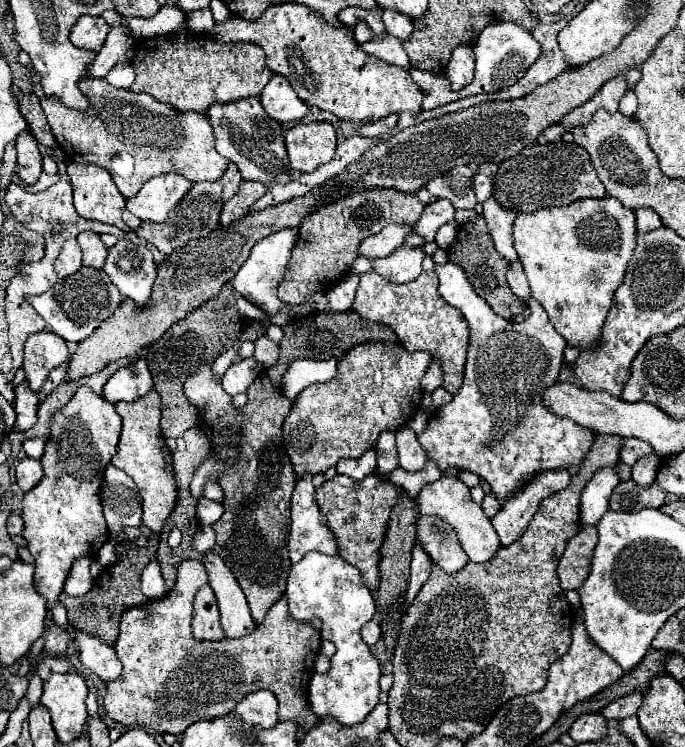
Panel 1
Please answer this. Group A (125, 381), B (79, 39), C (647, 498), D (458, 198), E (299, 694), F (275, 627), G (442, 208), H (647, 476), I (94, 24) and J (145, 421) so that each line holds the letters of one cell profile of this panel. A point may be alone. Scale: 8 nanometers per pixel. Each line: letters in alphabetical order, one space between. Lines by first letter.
A
B I
C
D
E F
G
H
J

